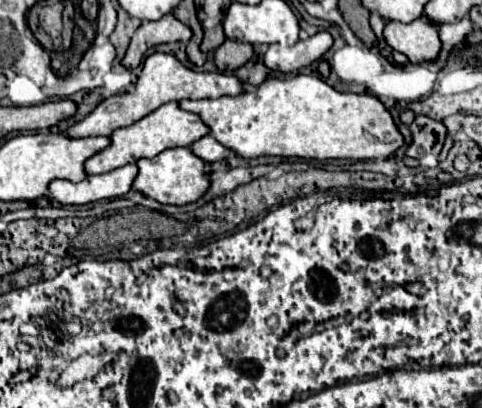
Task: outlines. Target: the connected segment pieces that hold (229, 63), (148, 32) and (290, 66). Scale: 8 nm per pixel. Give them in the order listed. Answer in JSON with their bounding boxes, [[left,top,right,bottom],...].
[[215,39,253,73],[123,13,191,69],[263,31,333,73]]

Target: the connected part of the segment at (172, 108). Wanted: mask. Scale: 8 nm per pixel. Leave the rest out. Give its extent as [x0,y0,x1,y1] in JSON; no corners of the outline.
[85,103,209,175]

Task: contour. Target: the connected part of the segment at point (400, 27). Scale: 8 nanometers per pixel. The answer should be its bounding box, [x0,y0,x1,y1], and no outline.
[385,19,441,63]

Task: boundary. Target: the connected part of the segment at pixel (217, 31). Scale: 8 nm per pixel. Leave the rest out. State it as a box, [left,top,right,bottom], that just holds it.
[200,25,225,53]

